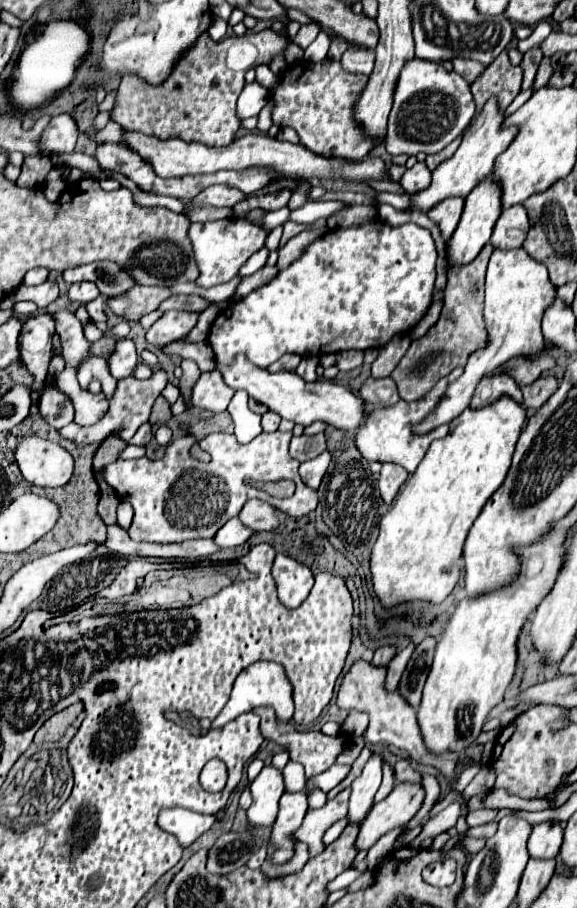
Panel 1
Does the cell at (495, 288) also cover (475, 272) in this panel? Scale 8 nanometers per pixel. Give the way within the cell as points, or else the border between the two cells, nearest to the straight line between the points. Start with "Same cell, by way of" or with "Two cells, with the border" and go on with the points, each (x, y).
Two cells, with the border (467, 363), (468, 359), (474, 353), (477, 353), (479, 350), (485, 349), (487, 347), (488, 333), (484, 317), (485, 284), (486, 271), (494, 248)

